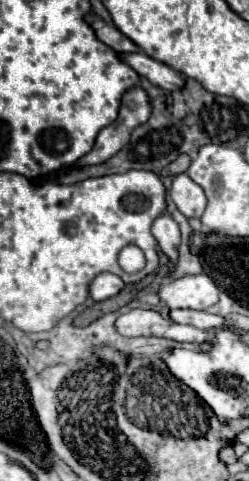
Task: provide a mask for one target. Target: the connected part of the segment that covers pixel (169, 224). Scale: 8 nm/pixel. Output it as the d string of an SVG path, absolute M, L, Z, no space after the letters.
M169 212L161 214L153 222L153 236L157 238L159 252L163 252L169 258L169 262L175 264L177 262L177 248L179 248L179 226L171 218Z

